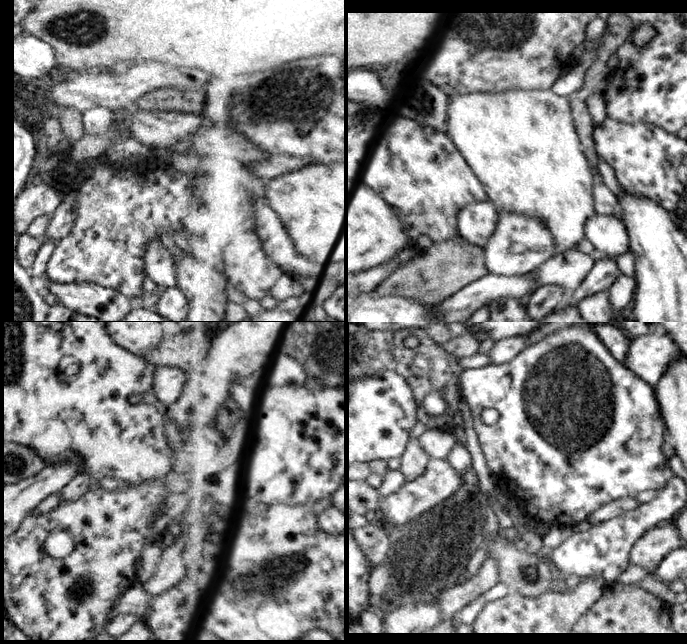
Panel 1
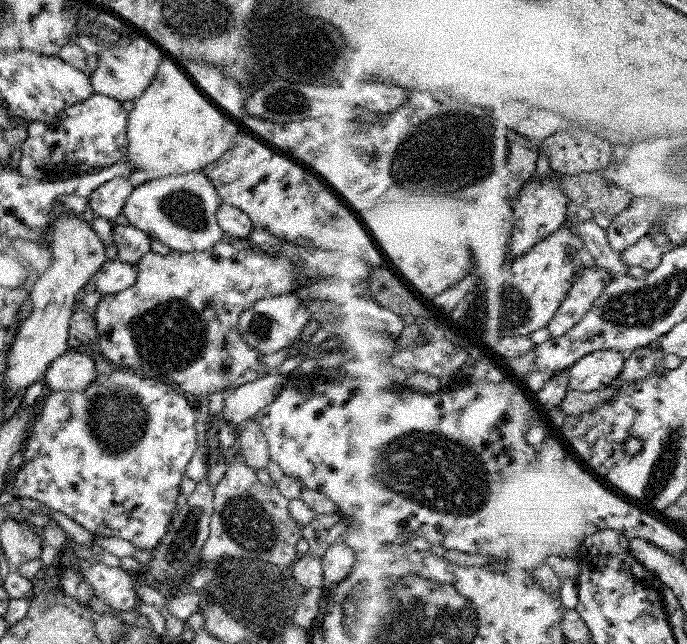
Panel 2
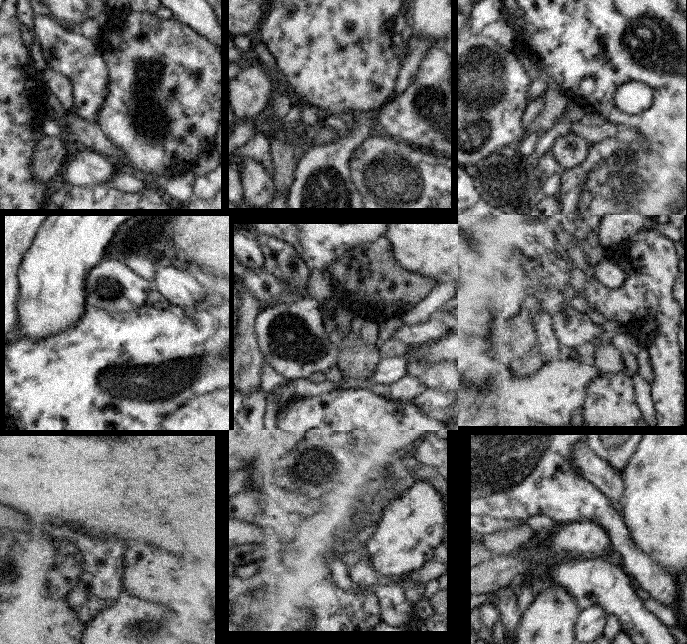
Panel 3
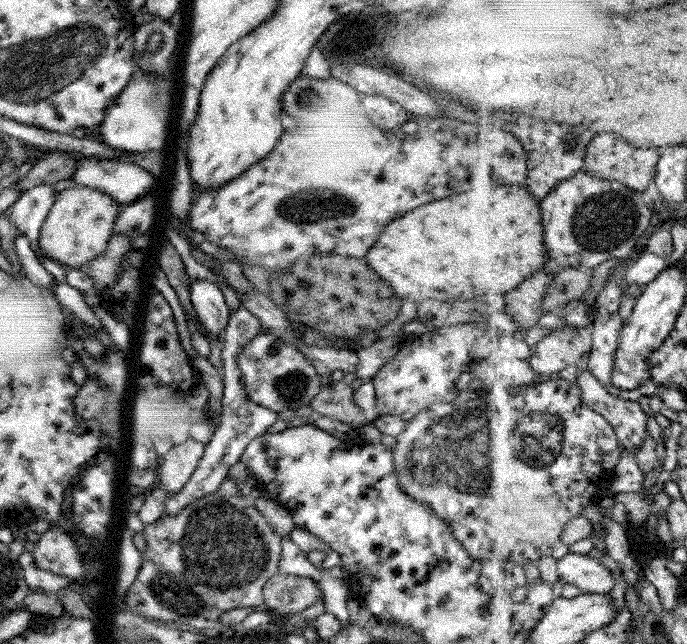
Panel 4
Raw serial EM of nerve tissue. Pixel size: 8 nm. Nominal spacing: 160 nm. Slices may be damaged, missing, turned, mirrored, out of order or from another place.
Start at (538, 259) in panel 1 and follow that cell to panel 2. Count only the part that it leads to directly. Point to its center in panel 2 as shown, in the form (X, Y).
(179, 210)

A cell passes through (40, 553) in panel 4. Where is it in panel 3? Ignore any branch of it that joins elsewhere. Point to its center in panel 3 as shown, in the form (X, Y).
(247, 93)

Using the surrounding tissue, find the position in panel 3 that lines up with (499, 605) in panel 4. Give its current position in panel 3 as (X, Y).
(500, 364)

